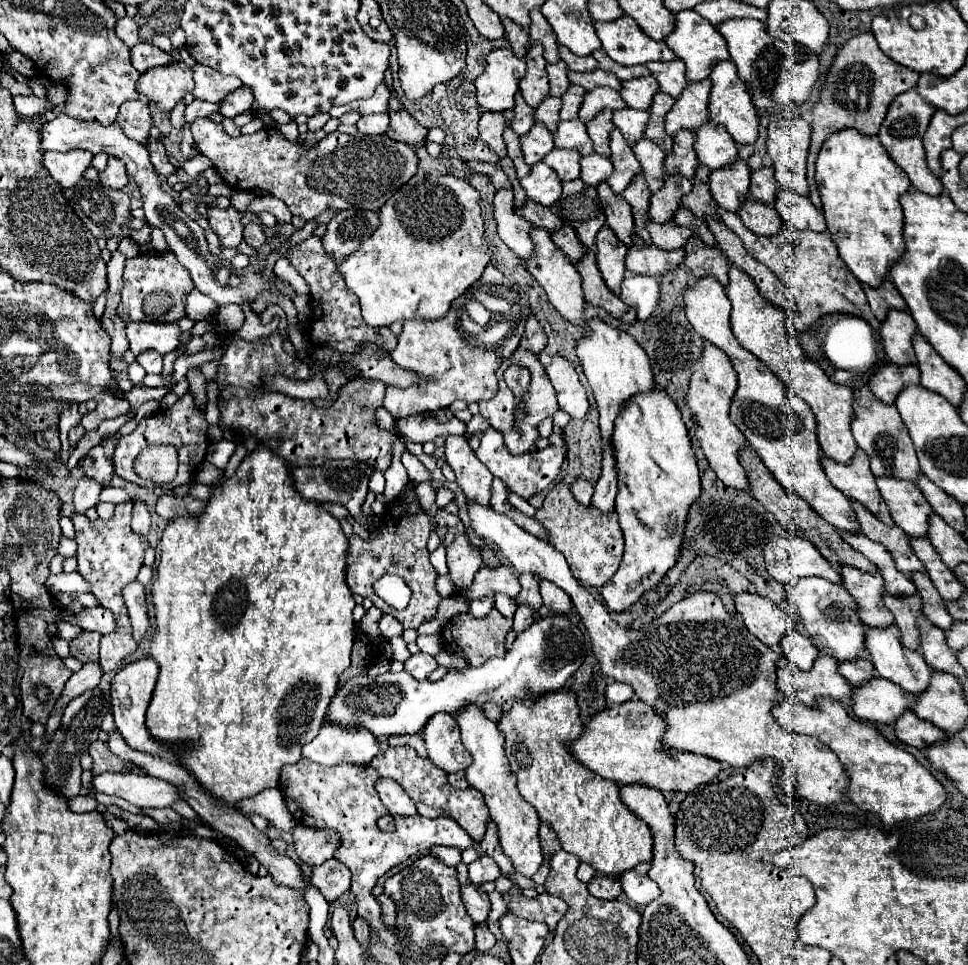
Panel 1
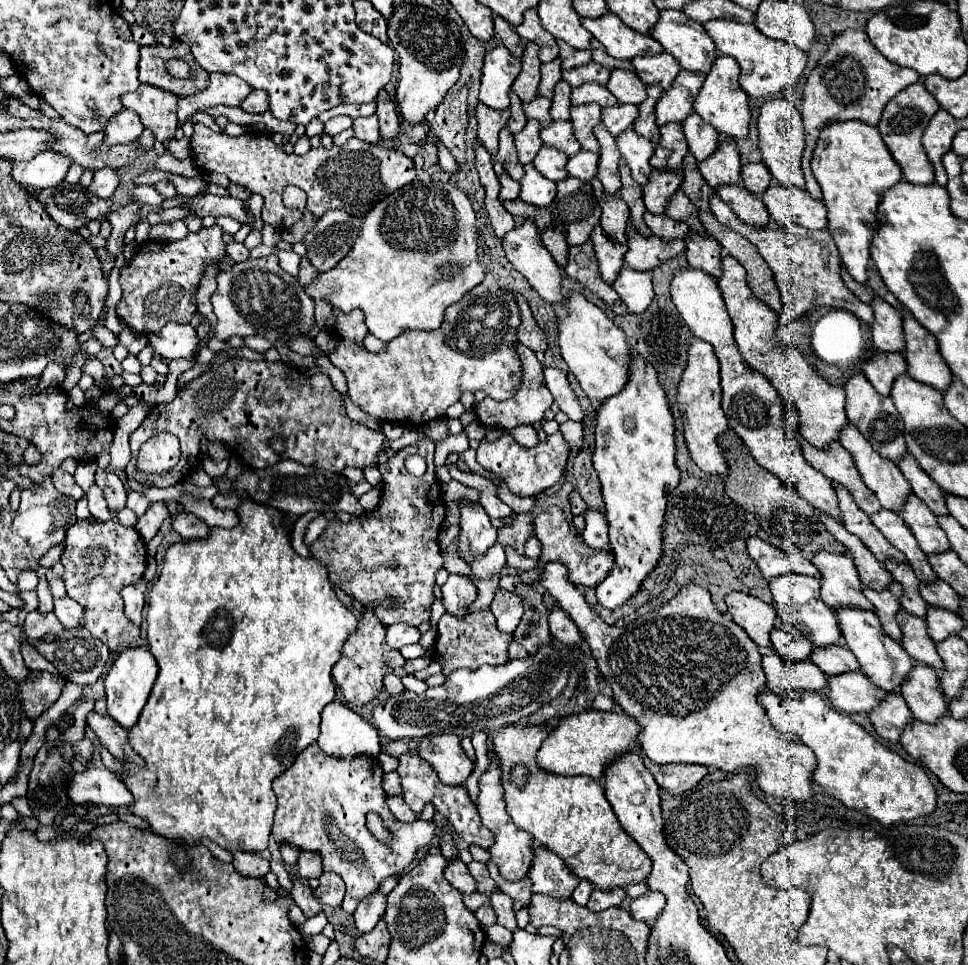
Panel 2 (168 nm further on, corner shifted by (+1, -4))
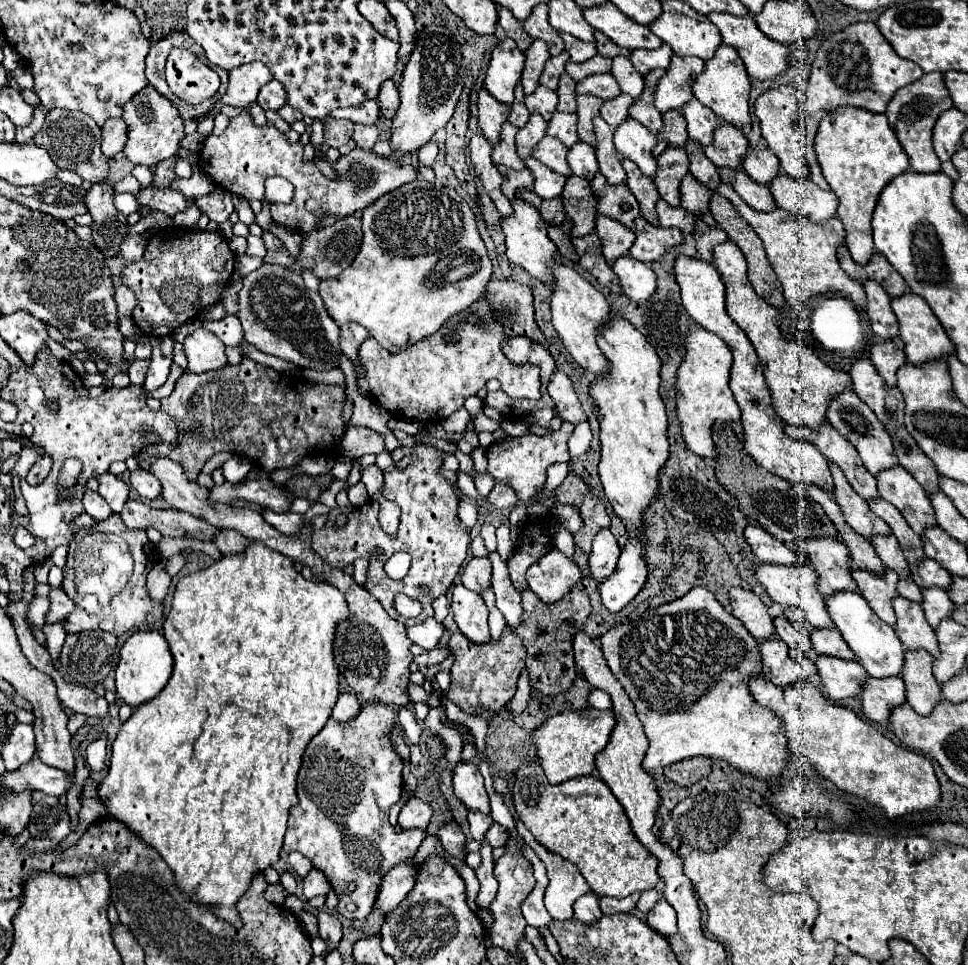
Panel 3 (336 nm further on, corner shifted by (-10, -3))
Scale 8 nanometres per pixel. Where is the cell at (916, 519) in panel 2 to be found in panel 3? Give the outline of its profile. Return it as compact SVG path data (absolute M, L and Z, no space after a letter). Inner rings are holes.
M892 466L892 470L882 470L876 476L876 480L878 480L880 498L894 504L916 534L922 534L926 528L936 526L928 494L902 466Z

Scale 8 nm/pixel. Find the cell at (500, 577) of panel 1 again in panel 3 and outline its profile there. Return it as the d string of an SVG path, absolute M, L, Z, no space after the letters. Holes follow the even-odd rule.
M572 588L560 602L546 604L540 598L536 598L532 590L528 590L526 594L522 594L522 606L524 606L524 622L512 628L512 632L528 648L526 670L528 670L530 686L544 696L556 696L560 692L566 692L576 678L572 640L574 640L574 634L582 630L584 622L588 620L592 612L588 596L582 590Z

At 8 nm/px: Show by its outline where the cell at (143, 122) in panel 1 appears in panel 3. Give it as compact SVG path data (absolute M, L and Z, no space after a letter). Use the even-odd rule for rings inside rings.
M110 118L108 122L104 122L102 126L102 154L112 158L114 154L122 152L124 144L126 144L126 126L122 118Z

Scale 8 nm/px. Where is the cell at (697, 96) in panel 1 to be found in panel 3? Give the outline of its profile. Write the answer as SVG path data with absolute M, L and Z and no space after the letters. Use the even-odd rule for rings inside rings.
M672 56L666 74L656 84L654 106L664 114L672 108L682 108L692 98L692 80L704 70L704 60L696 56Z

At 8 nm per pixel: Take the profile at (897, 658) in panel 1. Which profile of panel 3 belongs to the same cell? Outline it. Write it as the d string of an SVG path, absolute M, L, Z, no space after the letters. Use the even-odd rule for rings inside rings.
M848 590L844 594L830 594L826 596L826 608L836 630L842 634L844 642L856 654L856 660L864 666L868 676L874 676L874 678L900 676L902 664L904 664L902 642L898 640L894 628L884 624L860 594L848 592Z

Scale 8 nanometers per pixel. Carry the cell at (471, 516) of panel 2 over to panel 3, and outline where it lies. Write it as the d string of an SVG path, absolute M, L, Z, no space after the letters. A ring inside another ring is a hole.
M474 558L468 562L468 566L462 572L462 584L468 590L474 590L482 594L486 588L490 588L492 578L492 564L488 558Z

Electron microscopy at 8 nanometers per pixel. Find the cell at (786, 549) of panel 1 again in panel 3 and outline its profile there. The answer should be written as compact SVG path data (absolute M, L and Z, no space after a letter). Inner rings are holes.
M748 524L744 528L744 538L750 544L756 558L764 564L784 564L794 566L798 562L804 562L794 550L788 550L780 540L772 538L764 528Z

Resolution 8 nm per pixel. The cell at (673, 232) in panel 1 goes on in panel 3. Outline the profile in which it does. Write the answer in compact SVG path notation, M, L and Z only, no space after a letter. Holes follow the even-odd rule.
M658 200L656 210L658 210L660 226L664 226L664 228L674 226L674 228L680 228L682 232L692 232L694 216L690 212L686 212L684 208L672 208L672 206L668 206L668 202Z

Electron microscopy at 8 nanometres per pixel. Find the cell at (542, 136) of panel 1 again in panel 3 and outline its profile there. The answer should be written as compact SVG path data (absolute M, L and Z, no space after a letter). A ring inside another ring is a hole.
M532 114L528 124L518 130L516 134L516 152L522 160L526 160L532 152L532 148L540 142L540 138L546 134L546 120L540 114Z

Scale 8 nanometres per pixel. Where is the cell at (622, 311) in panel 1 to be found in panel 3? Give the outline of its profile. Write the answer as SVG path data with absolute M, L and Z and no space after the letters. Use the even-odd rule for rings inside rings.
M592 232L584 238L572 238L572 244L580 256L580 264L584 270L588 270L602 286L610 288L612 292L620 294L620 282L616 278L616 274L612 272L612 268L608 266L608 262L604 260L602 252L600 252L600 240L598 236Z

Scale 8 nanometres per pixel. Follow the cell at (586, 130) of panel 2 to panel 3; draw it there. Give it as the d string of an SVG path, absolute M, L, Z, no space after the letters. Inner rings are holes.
M578 96L576 98L578 102L578 110L576 110L576 116L578 116L578 136L582 142L586 144L592 144L594 146L594 132L592 132L592 118L598 116L598 110L602 106L602 100L596 98L596 96Z

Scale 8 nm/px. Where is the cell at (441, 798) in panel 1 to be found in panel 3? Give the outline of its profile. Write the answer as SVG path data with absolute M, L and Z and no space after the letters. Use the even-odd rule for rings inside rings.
M492 824L488 834L486 834L486 840L490 842L492 848L498 848L498 846L506 846L508 844L508 838L510 838L510 832L500 826L500 824Z

